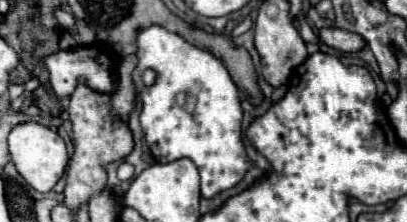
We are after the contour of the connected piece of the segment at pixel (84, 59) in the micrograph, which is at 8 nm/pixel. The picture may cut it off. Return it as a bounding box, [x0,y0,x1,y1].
[45,49,115,97]

